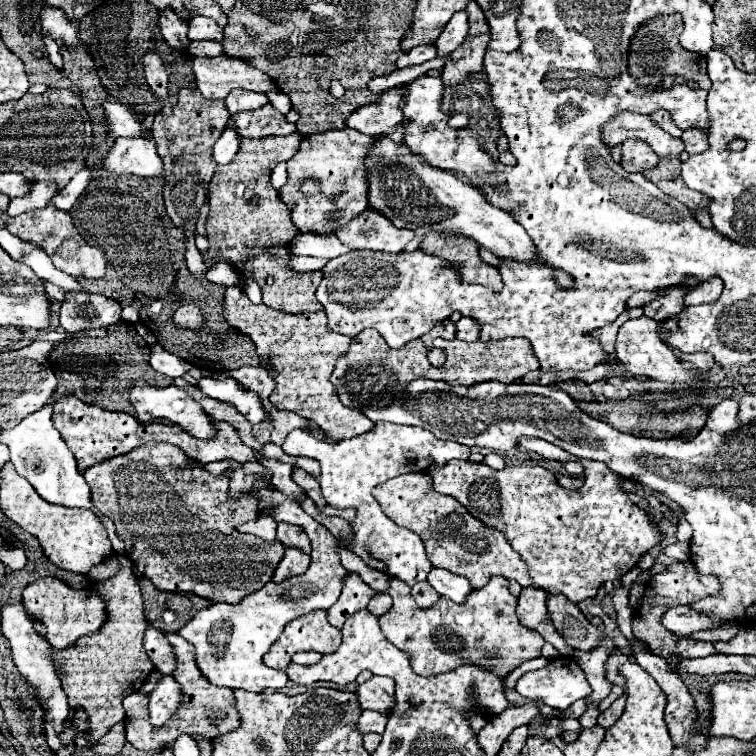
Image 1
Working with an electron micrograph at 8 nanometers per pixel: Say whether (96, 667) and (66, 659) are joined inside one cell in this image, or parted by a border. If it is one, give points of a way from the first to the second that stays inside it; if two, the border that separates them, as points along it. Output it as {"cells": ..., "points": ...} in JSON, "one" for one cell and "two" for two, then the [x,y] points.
{"cells":"one","points":[[80,663]]}

